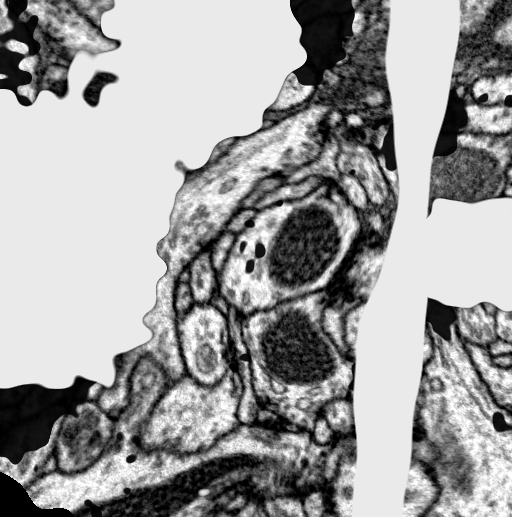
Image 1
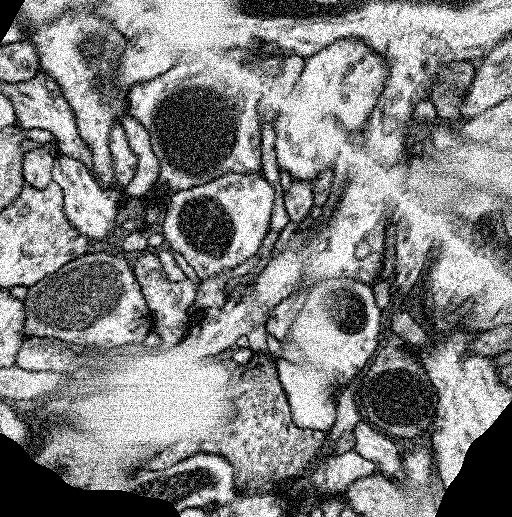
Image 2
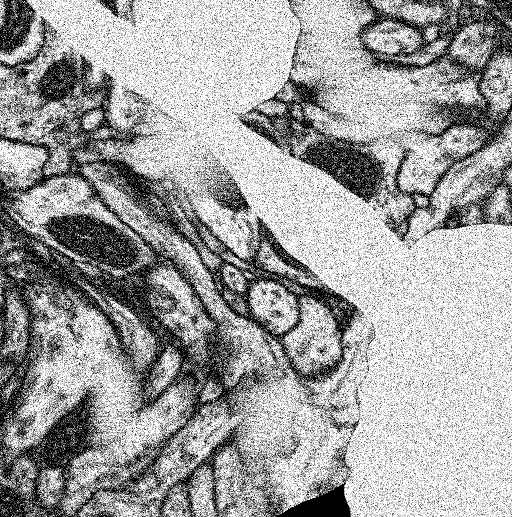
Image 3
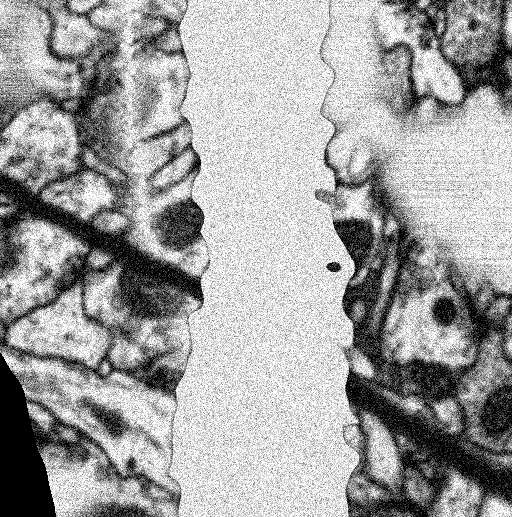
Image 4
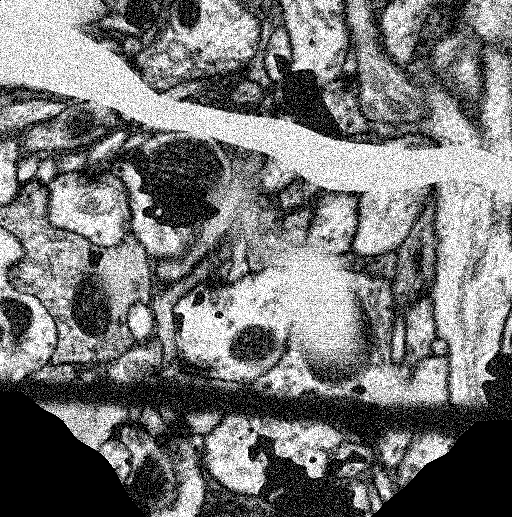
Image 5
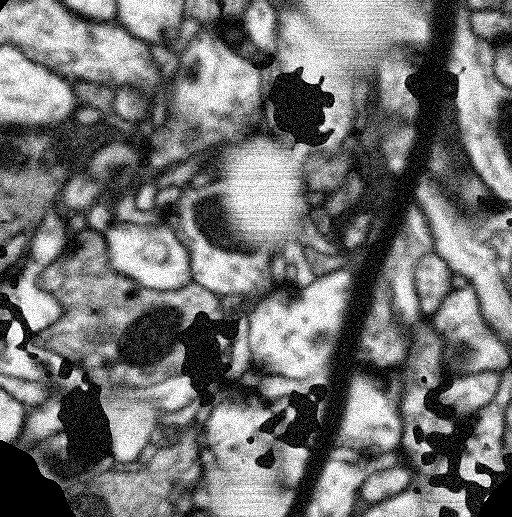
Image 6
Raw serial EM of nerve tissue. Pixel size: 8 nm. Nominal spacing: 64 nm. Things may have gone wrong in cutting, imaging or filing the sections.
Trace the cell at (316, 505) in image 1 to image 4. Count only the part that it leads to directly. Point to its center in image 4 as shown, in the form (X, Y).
(70, 435)

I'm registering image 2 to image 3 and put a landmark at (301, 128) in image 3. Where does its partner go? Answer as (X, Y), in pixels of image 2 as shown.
(158, 190)

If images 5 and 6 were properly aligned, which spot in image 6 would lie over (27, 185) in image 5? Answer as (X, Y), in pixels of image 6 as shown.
(79, 237)

